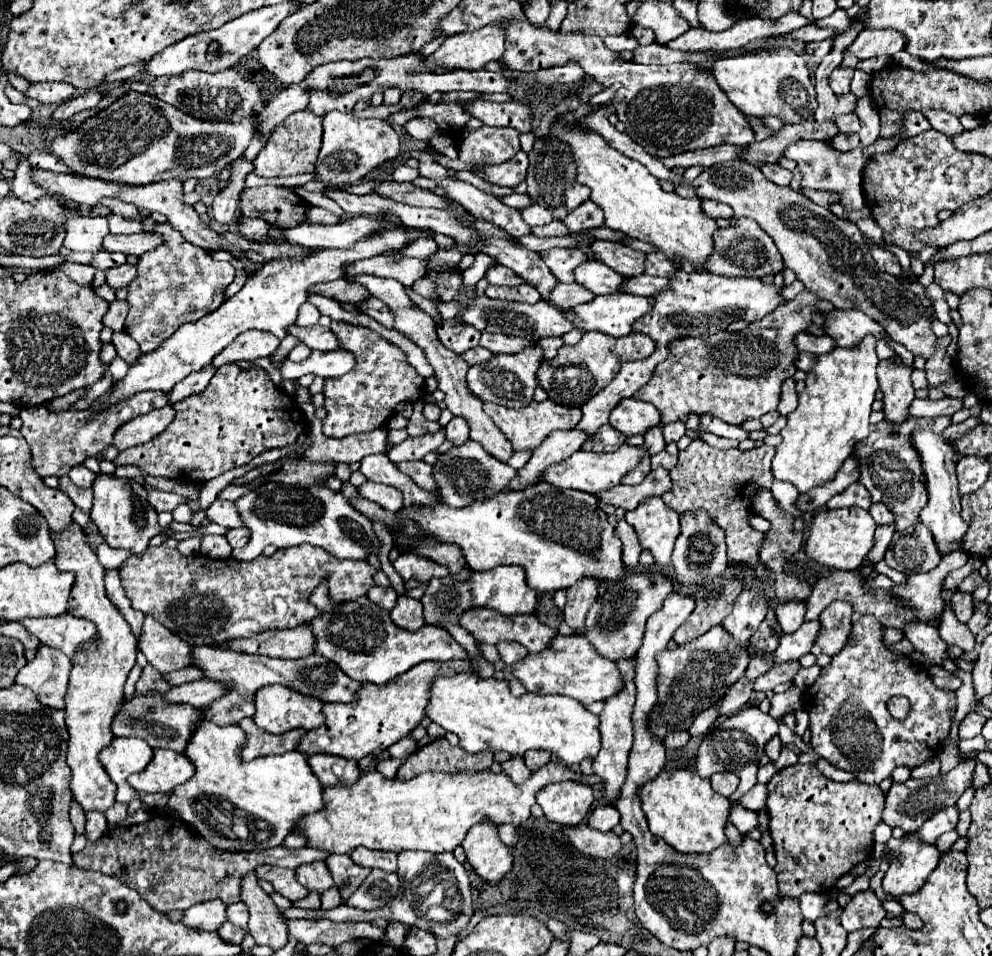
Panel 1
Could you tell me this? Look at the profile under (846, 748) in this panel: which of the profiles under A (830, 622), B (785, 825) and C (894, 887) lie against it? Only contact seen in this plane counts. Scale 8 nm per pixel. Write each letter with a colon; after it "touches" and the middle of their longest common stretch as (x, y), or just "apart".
A: touches (845, 643)
B: touches (866, 782)
C: apart

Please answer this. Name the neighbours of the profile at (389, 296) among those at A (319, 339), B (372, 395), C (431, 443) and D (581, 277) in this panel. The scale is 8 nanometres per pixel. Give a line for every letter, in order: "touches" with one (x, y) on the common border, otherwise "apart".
A: apart
B: apart
C: apart
D: apart

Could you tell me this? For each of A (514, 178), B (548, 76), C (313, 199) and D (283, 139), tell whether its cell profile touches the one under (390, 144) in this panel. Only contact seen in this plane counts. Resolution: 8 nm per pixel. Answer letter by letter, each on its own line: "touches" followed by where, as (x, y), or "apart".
A: apart
B: apart
C: touches (312, 191)
D: touches (320, 144)

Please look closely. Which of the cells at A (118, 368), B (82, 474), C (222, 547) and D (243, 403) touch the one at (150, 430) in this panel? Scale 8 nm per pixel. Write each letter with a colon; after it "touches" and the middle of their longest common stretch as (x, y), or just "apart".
A: apart
B: apart
C: apart
D: touches (155, 435)

